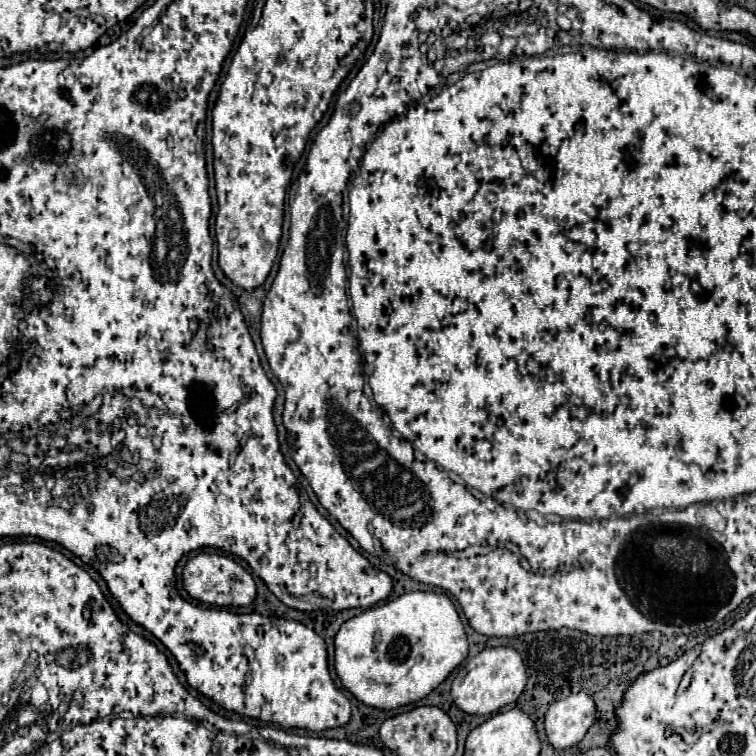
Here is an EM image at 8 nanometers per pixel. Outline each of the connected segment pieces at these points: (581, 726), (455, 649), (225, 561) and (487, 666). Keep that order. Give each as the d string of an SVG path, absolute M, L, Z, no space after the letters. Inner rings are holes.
M578 692L552 702L544 716L546 738L554 750L568 750L578 744L596 720L596 706L590 694Z
M408 592L374 608L368 608L366 612L346 620L340 626L340 630L334 636L334 646L334 668L342 686L350 690L366 706L380 710L394 710L428 696L468 656L466 632L454 604L446 594L434 592ZM374 634L380 634L380 644L376 648L372 644Z
M198 554L188 560L188 564L184 566L184 588L194 600L220 608L244 608L250 606L256 598L256 584L252 574L222 554Z
M508 646L486 648L474 658L470 658L456 674L452 682L452 700L462 712L484 716L484 714L498 712L510 702L516 702L524 686L526 686L526 668L520 654Z

